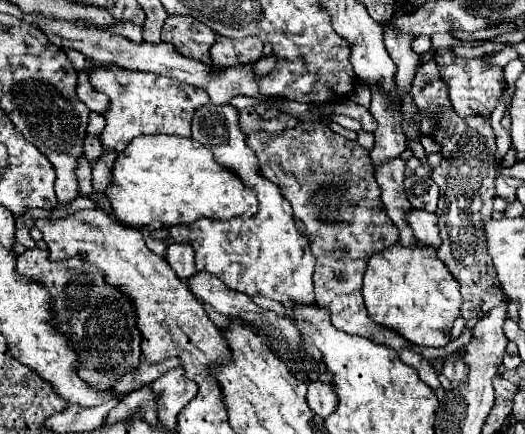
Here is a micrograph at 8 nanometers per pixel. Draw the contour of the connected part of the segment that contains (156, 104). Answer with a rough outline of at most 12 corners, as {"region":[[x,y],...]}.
{"region":[[95,65],[111,99],[101,133],[121,153],[139,135],[191,137],[209,95],[171,77]]}

